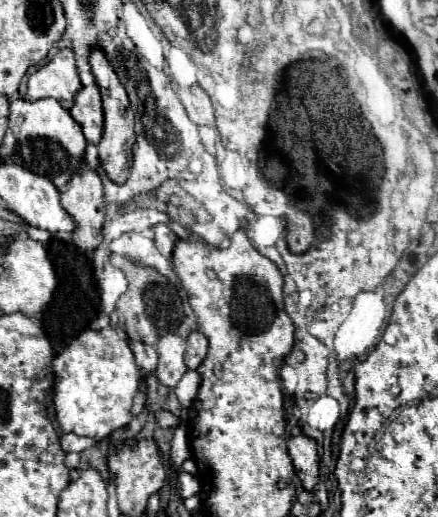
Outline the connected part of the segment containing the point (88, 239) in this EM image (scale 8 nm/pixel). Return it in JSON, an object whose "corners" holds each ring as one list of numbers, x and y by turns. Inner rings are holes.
{"corners":[[85,161,79,163,77,171,73,173,71,181,67,183,67,189,61,191,61,205,77,221,77,229,73,233,75,245,81,251,93,251,95,247,99,247,103,241,101,229,103,229,103,221,105,221,107,203,105,203,105,191,103,191,103,183,101,183,99,173,95,169,89,169]]}

